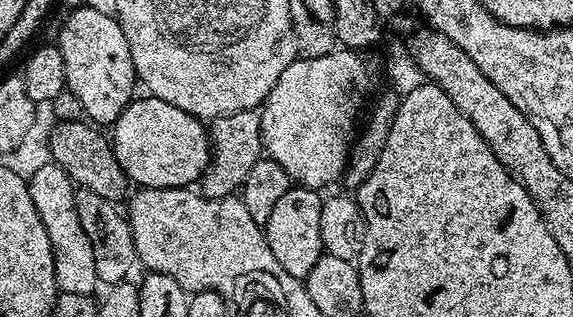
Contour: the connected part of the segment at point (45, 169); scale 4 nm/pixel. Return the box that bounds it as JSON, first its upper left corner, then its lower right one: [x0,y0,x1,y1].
[27,160,99,296]

